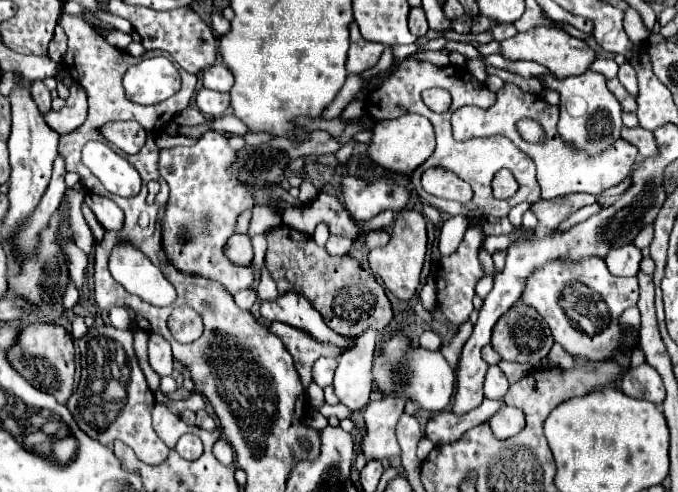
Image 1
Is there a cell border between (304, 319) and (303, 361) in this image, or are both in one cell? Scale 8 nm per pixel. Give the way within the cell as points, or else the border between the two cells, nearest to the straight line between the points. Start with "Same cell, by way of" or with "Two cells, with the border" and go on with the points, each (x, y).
Two cells, with the border (268, 324), (275, 321), (287, 323), (287, 325), (292, 325), (306, 331), (315, 339), (320, 340), (321, 343), (335, 344), (341, 348)

